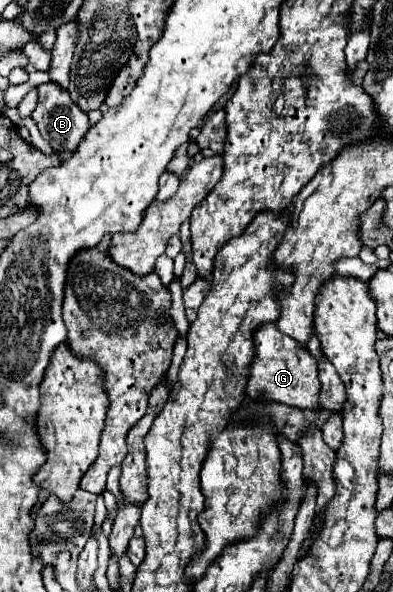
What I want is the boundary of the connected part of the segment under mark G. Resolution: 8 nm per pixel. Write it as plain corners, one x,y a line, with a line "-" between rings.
263,323
263,327
257,327
253,343
255,359
249,367
247,395
251,399
277,401
299,409
317,409
317,393
321,383
317,379
317,359
307,351
307,347
295,343
289,335
283,335
277,323

